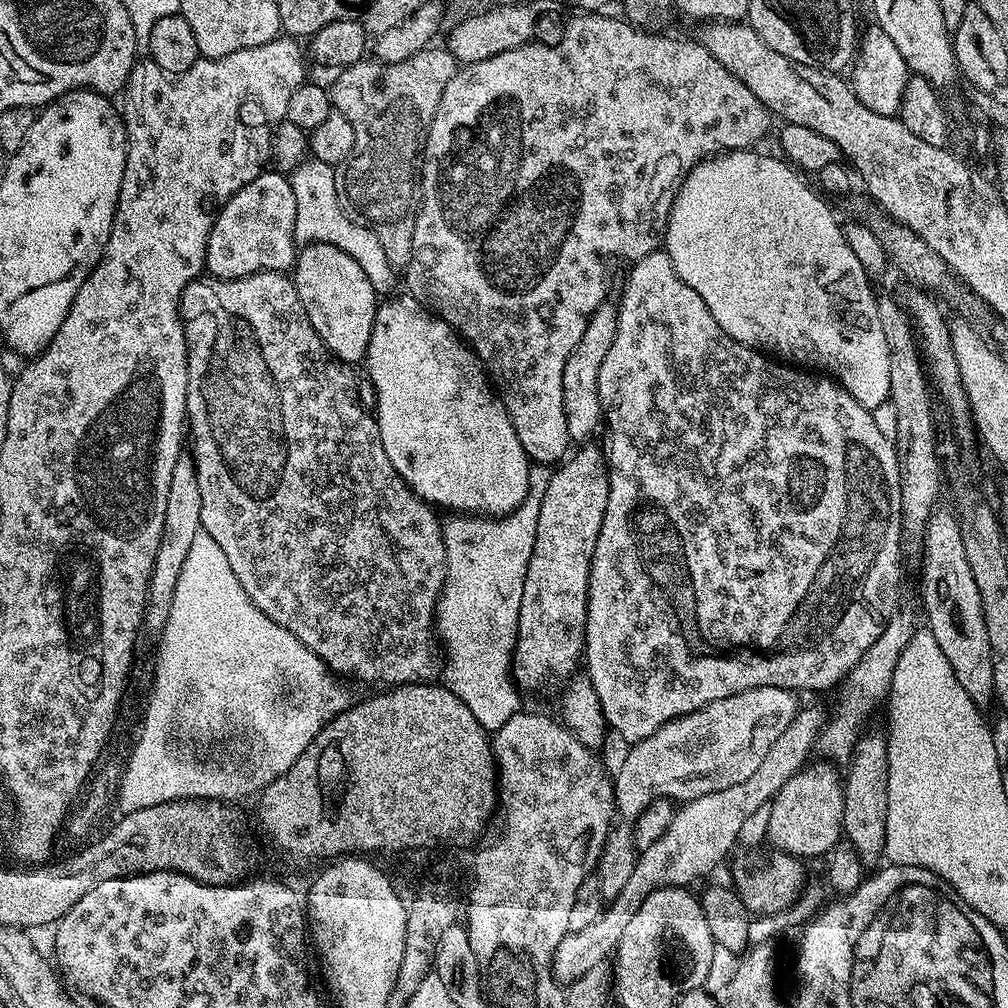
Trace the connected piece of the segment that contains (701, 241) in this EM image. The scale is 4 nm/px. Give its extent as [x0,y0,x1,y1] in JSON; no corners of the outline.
[663,150,890,410]

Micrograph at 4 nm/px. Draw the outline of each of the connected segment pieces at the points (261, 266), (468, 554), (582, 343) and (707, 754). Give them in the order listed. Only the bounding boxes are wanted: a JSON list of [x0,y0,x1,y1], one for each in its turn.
[[206,170,298,280],[434,466,550,734],[562,302,618,446],[596,686,798,902]]

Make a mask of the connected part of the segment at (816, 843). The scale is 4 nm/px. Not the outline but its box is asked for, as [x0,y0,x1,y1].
[768,763,844,857]

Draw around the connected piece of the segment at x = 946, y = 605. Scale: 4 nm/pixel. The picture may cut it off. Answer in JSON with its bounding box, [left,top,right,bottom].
[920,506,994,710]

